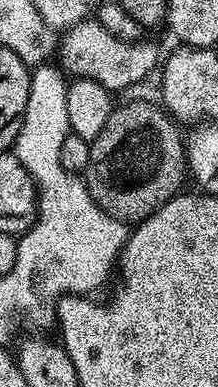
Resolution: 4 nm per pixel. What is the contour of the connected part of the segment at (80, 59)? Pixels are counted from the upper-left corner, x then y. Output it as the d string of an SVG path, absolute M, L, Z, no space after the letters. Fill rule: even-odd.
M87 17L74 27L66 28L56 47L56 59L59 59L57 62L67 76L91 79L104 85L106 91L117 93L144 82L153 71L155 74L160 63L158 47L154 43L146 42L118 39L112 33L108 33L108 29L104 29L104 25L100 25L97 18Z

